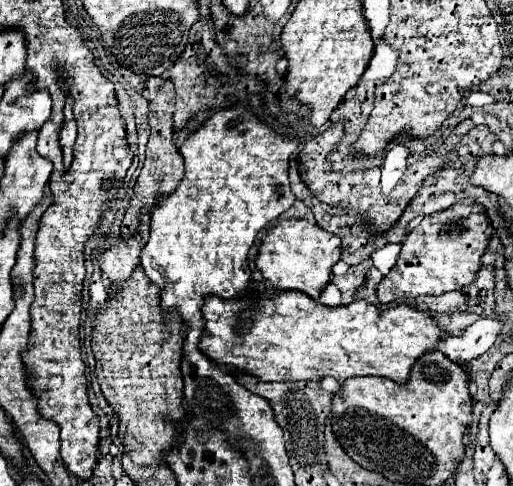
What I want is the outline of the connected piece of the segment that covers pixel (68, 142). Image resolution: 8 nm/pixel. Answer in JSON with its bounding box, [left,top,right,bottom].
[60,99,76,167]

